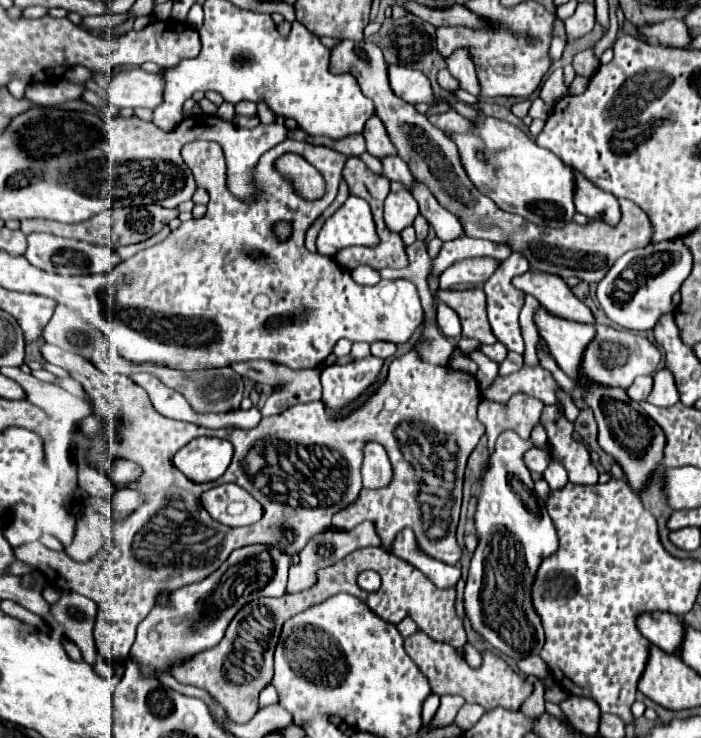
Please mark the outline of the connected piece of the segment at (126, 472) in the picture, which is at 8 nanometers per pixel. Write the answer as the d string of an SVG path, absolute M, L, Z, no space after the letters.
M116 459L112 465L112 483L122 485L128 481L134 481L140 475L140 467L132 461L124 461L124 459Z

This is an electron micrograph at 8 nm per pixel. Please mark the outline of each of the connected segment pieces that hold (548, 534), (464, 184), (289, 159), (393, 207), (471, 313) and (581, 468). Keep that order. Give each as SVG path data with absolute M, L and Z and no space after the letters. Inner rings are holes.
M508 429L508 431L502 431L502 435L498 437L494 445L494 453L486 461L486 469L482 473L482 483L480 483L476 515L474 515L478 545L470 563L466 589L464 589L464 617L470 621L472 629L478 635L482 635L494 649L498 649L500 653L512 659L532 655L532 649L542 649L544 645L544 629L542 629L540 617L532 609L530 589L542 559L550 557L558 549L556 527L550 521L544 501L538 499L538 493L534 493L534 481L530 477L528 467L522 461L524 453L533 447L535 445L532 439L522 439L514 431Z
M342 39L338 41L338 45L332 47L330 71L350 73L356 77L362 93L374 101L376 115L382 119L386 131L390 133L390 139L398 149L398 155L410 165L414 177L432 191L438 203L460 219L468 237L488 239L492 243L506 243L512 251L522 253L528 259L532 271L554 273L562 279L578 277L588 283L598 283L614 265L614 261L622 257L626 251L646 247L650 243L652 225L648 217L642 209L638 211L638 207L627 199L618 200L622 217L616 227L608 227L606 223L578 225L572 221L566 227L550 231L546 227L538 227L522 219L520 215L498 209L498 205L494 205L486 195L476 191L468 175L462 171L458 149L452 143L452 139L448 139L438 127L434 127L426 115L420 115L414 105L398 99L392 93L386 69L388 67L382 57L382 51L374 43L356 43L350 39Z
M284 155L284 173L294 181L306 199L318 199L324 195L322 175L300 155Z
M400 189L398 193L390 193L384 203L384 223L390 231L400 233L410 227L414 217L418 215L418 203L410 191Z
M482 289L438 291L438 299L458 313L460 321L464 323L462 337L472 337L488 345L494 345L498 341L490 331L490 323L486 317L486 295Z
M544 407L540 421L546 425L554 457L562 461L568 471L568 481L580 485L598 483L598 471L588 459L588 449L572 437L574 425L558 413L558 407Z

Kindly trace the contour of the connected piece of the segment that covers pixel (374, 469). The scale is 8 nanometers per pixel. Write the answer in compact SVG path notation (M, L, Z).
M366 443L362 461L362 483L376 483L376 487L386 487L392 479L392 467L382 445Z

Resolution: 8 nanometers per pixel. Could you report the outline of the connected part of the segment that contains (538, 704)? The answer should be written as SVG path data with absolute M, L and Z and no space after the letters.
M538 681L534 683L534 693L522 703L522 707L520 707L520 711L524 713L524 715L542 715L544 713L544 687L540 687L538 685Z

